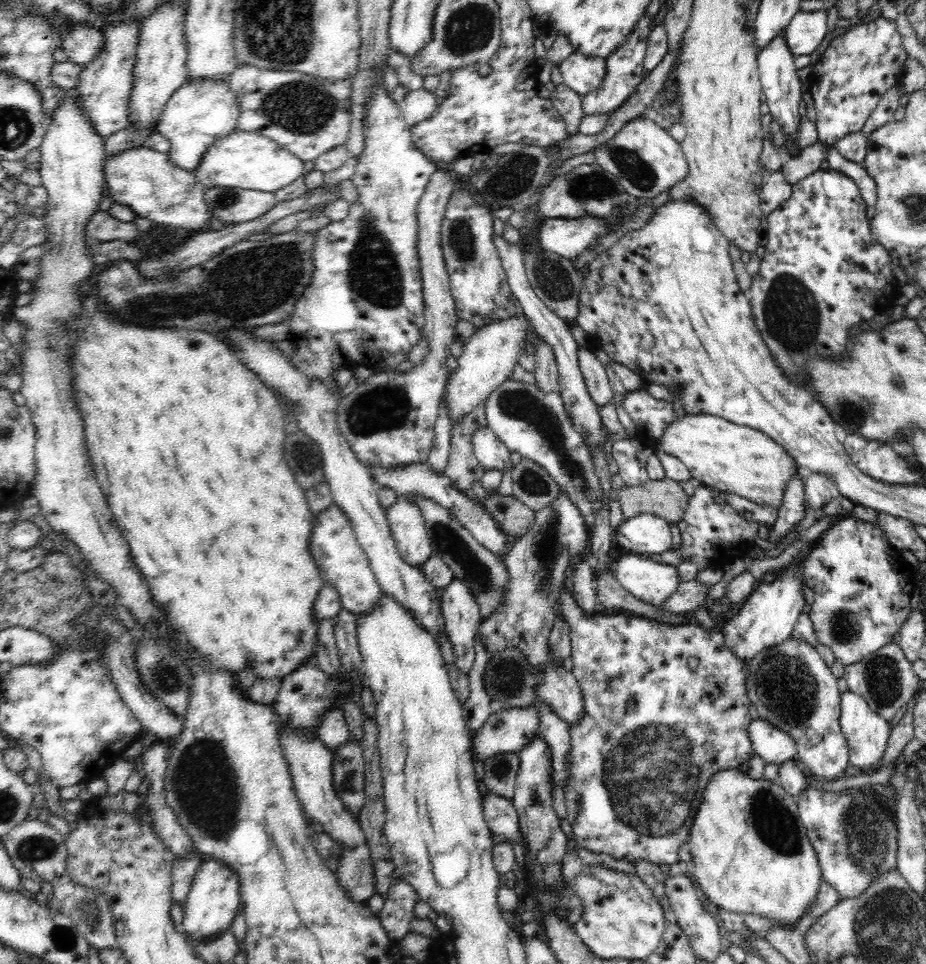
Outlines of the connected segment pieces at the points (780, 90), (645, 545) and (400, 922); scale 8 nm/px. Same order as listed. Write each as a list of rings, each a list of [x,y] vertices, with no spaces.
[[[787,30],[778,32],[758,55],[759,75],[762,85],[762,92],[766,96],[766,104],[770,107],[770,114],[780,123],[788,137],[793,137],[796,132],[796,125],[800,121],[798,108],[801,96],[801,80],[798,77],[798,69],[794,65],[795,56],[792,55],[787,42]]]
[[[650,513],[638,514],[621,522],[615,528],[614,536],[622,548],[643,556],[672,548],[668,522]]]
[[[402,879],[390,884],[390,890],[384,896],[384,905],[377,912],[377,917],[392,943],[397,943],[408,934],[410,922],[416,918],[413,908],[418,899],[411,886]]]

